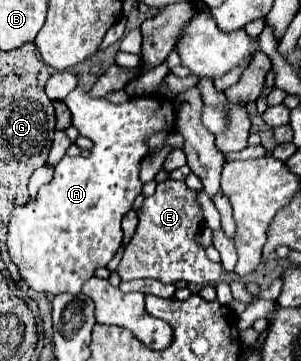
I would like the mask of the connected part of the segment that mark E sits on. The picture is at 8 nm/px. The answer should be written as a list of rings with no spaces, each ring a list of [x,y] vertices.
[[[170,178],[160,182],[154,196],[144,200],[138,220],[138,230],[124,248],[124,256],[116,270],[122,280],[156,278],[164,284],[174,284],[178,280],[212,284],[220,278],[222,264],[210,262],[204,248],[200,248],[194,240],[202,226],[202,210],[196,202],[196,192],[190,190],[186,182],[176,182]]]

